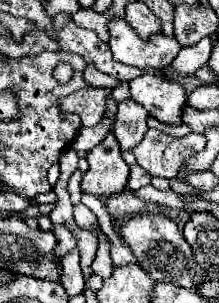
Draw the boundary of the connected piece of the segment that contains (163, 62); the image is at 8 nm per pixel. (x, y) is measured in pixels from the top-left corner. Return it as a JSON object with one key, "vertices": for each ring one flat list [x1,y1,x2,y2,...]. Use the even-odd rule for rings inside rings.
{"vertices":[[111,18,109,34,109,47,113,52,113,58,141,70,143,68,165,70,167,66,171,66,171,62,181,50,181,44,173,36,155,34,149,40,141,40,125,18],[157,38,161,38,161,42,153,42]]}

